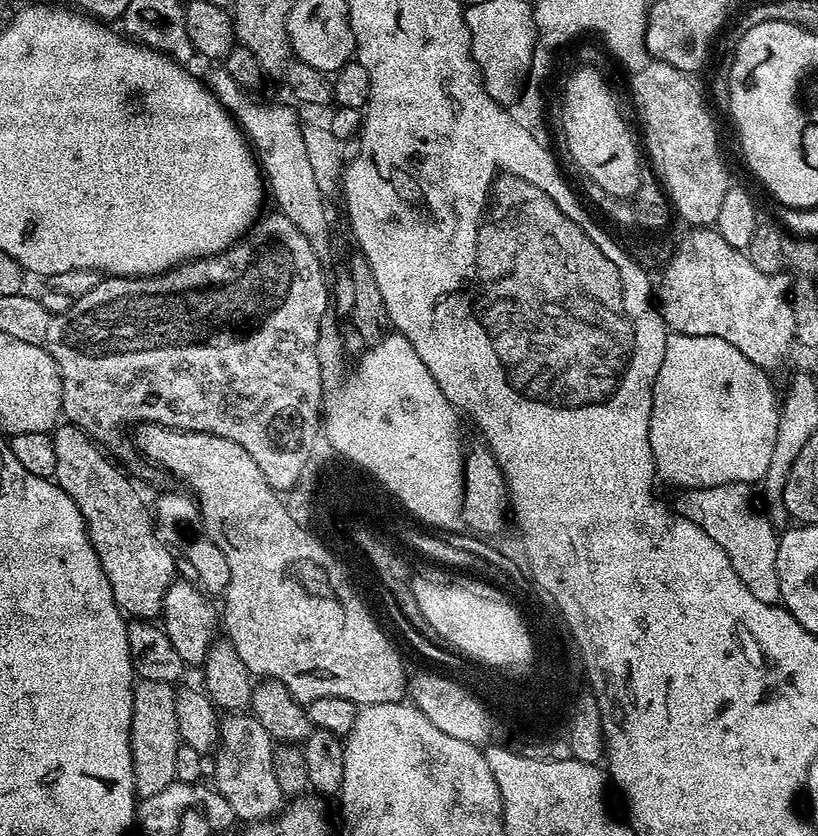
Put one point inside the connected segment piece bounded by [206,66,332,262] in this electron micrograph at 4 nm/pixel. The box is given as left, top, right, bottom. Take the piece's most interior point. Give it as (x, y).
(275, 132)

